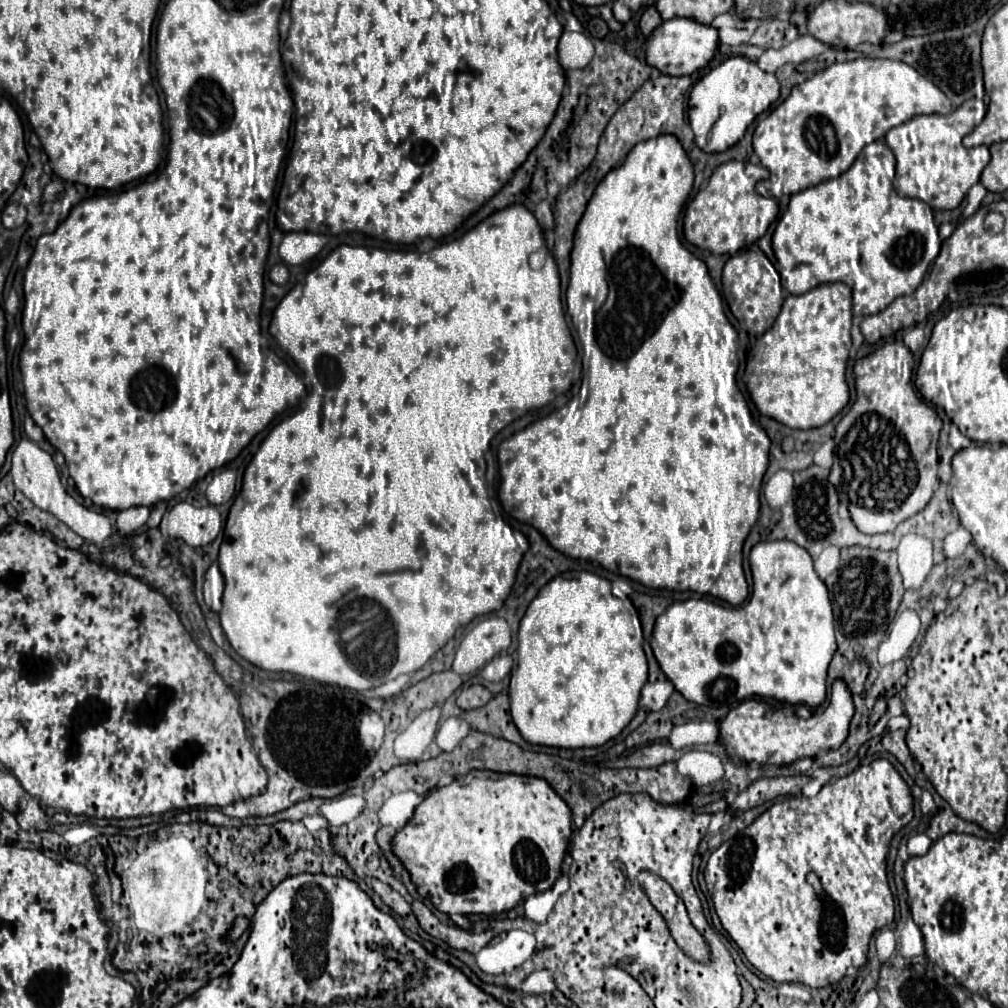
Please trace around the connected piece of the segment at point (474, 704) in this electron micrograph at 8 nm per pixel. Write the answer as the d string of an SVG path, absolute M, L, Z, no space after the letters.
M471 685L467 689L461 691L461 695L457 697L457 705L463 709L463 711L469 711L469 709L477 709L477 707L483 707L493 695L489 693L489 689L485 689L483 685Z

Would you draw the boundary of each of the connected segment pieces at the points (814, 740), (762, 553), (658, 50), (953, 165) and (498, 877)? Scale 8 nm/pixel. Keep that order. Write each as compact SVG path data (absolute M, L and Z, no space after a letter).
M835 681L833 689L831 689L831 701L829 707L823 713L815 713L809 719L799 719L795 715L787 717L783 711L779 709L771 709L769 705L765 705L763 701L755 701L755 699L747 699L743 703L739 703L735 709L731 709L721 721L719 721L719 743L725 747L727 755L731 759L739 759L741 763L759 763L759 765L789 765L797 759L805 759L805 757L815 757L821 751L833 751L839 749L843 745L843 741L847 739L847 731L849 731L849 721L853 715L853 699L851 693L847 689L847 685L843 681Z
M763 541L751 549L749 562L753 595L747 604L719 605L703 599L687 599L669 605L655 623L650 645L663 673L675 689L693 703L707 707L731 707L747 697L805 703L817 707L825 701L827 667L837 649L835 620L825 583L813 569L813 559L791 541Z
M675 17L663 21L651 33L649 43L645 47L645 59L665 75L691 75L709 65L709 61L717 53L717 47L719 47L719 31L713 25L703 25L693 19Z
M983 84L983 95L981 95L981 99L979 97L967 100L967 103L963 103L961 107L957 107L955 111L951 111L949 115L917 115L917 117L913 117L911 119L911 123L907 121L907 123L903 123L903 125L899 125L899 127L893 127L887 135L885 135L885 141L887 141L887 145L891 147L891 151L893 151L893 155L895 155L896 159L896 168L895 168L895 178L893 180L893 187L897 193L901 193L903 197L913 197L913 199L921 199L921 201L925 201L931 209L955 209L961 201L963 201L963 197L967 195L967 191L971 189L971 185L975 185L977 181L979 181L979 177L981 177L981 171L985 169L985 165L990 161L990 151L987 146L979 146L975 148L966 148L961 145L961 141L963 141L963 137L965 135L969 135L975 127L977 127L983 120L986 112L987 106L982 97L985 96L984 84Z
M469 771L463 777L457 777L453 783L445 785L445 787L437 787L433 789L417 807L413 817L407 821L407 825L395 833L395 837L391 839L391 851L393 855L399 857L399 861L403 863L405 871L409 873L411 881L415 883L417 891L421 897L429 899L439 911L443 913L459 913L459 915L471 915L471 913L479 913L479 915L497 915L497 913L505 913L509 909L513 909L519 901L525 901L527 895L533 895L535 891L545 891L549 889L557 875L561 873L561 861L565 851L569 849L569 839L571 839L571 811L567 807L567 803L563 803L559 799L559 795L555 795L555 791L551 789L551 785L541 779L541 777L531 777L531 775L515 775L515 773L491 773L491 771Z

